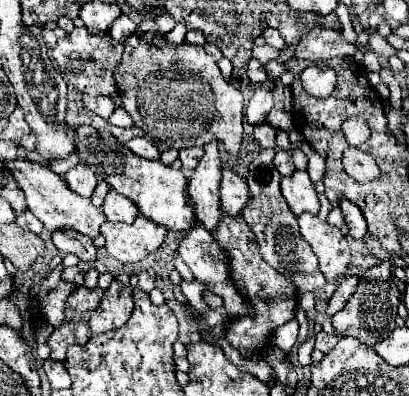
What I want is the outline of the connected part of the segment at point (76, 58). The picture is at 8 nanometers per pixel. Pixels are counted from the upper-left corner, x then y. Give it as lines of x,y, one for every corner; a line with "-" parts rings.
78,27
74,31
68,33
66,39
58,41
58,45
52,51
52,57
56,61
56,65
60,67
64,79
74,85
78,91
88,93
90,97
98,97
98,95
106,95
106,97
114,97
114,93
118,93
116,81
114,81
114,69
118,67
120,59
122,59
122,43
112,39
108,33
106,35
90,35
84,27

